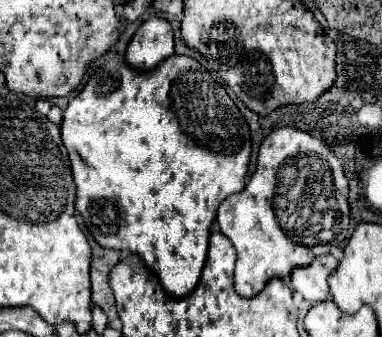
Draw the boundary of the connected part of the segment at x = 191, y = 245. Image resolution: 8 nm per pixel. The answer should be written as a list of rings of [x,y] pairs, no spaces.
[[[174,54],[148,72],[132,70],[126,62],[114,58],[106,62],[100,70],[96,70],[94,78],[84,86],[84,90],[74,100],[70,100],[60,128],[62,128],[62,140],[70,154],[70,166],[76,182],[76,208],[82,214],[84,224],[88,226],[88,232],[94,236],[94,240],[106,250],[128,250],[130,254],[136,254],[158,276],[160,284],[164,286],[164,290],[168,290],[168,294],[172,294],[172,298],[188,296],[196,288],[206,262],[208,238],[212,232],[212,222],[216,220],[216,210],[220,202],[226,200],[230,194],[238,194],[244,190],[246,186],[244,178],[248,172],[248,162],[252,152],[248,124],[240,114],[240,110],[236,108],[236,104],[232,102],[232,98],[226,94],[224,86],[220,86],[210,76],[210,72],[190,56]]]

